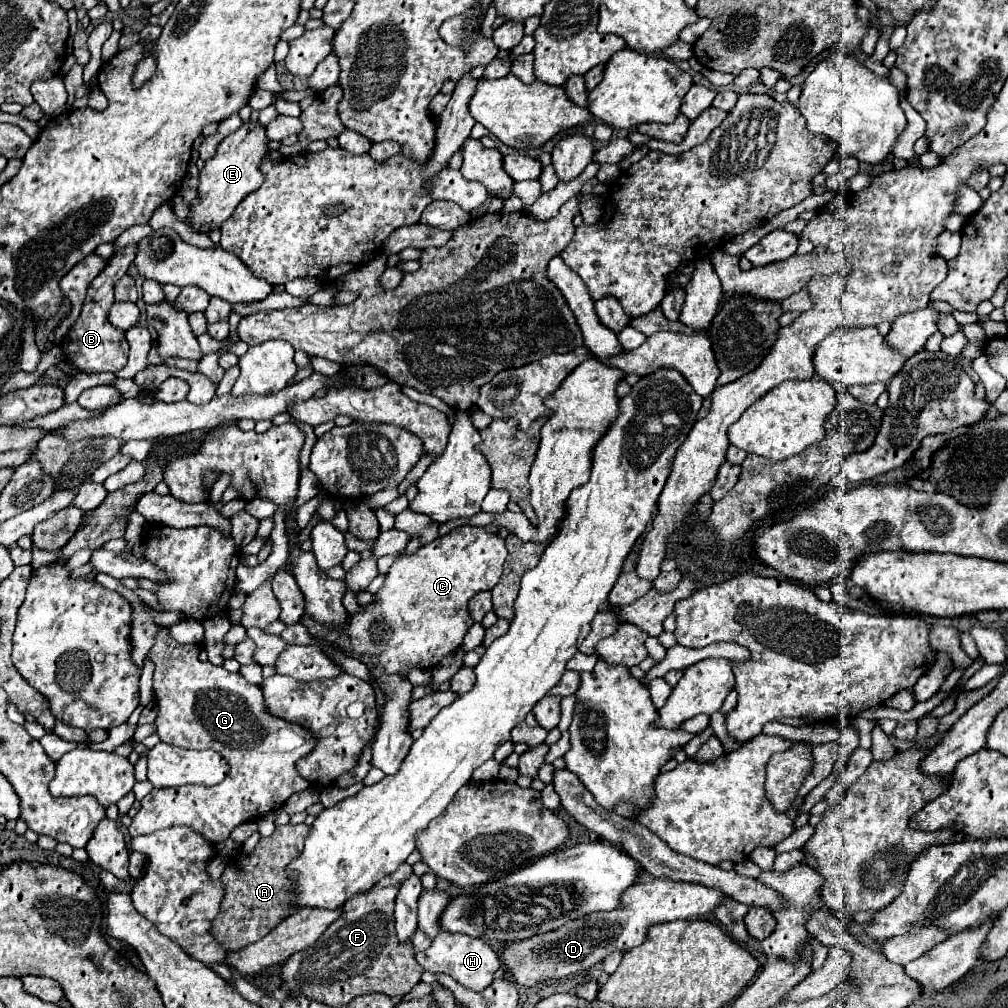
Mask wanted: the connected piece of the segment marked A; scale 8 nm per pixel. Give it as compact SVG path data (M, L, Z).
M307 824L277 826L271 836L259 840L253 854L245 856L243 852L235 852L231 856L221 876L225 884L225 900L221 902L217 920L213 920L213 936L219 940L219 944L223 944L227 952L245 948L247 944L261 940L293 912L293 908L289 906L291 880L285 878L285 866L301 852L307 834Z

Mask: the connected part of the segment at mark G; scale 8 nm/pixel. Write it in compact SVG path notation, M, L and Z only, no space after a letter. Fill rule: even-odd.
M161 626L149 658L155 662L153 690L159 706L157 734L165 744L179 748L211 748L229 764L229 774L217 786L183 785L153 788L135 814L129 834L141 836L171 826L189 826L219 844L243 822L257 820L281 808L289 796L303 792L309 782L299 776L295 764L315 750L317 738L297 724L289 724L267 712L259 686L245 682L221 666L201 662L197 644L177 644Z

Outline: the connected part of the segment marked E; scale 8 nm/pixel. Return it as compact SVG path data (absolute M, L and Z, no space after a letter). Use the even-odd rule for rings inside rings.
M245 122L239 130L231 132L219 146L213 158L209 158L199 172L199 186L197 186L197 200L189 202L189 226L199 234L207 234L221 224L235 212L237 204L257 190L263 184L263 174L259 170L261 160L269 154L265 128L261 124Z

